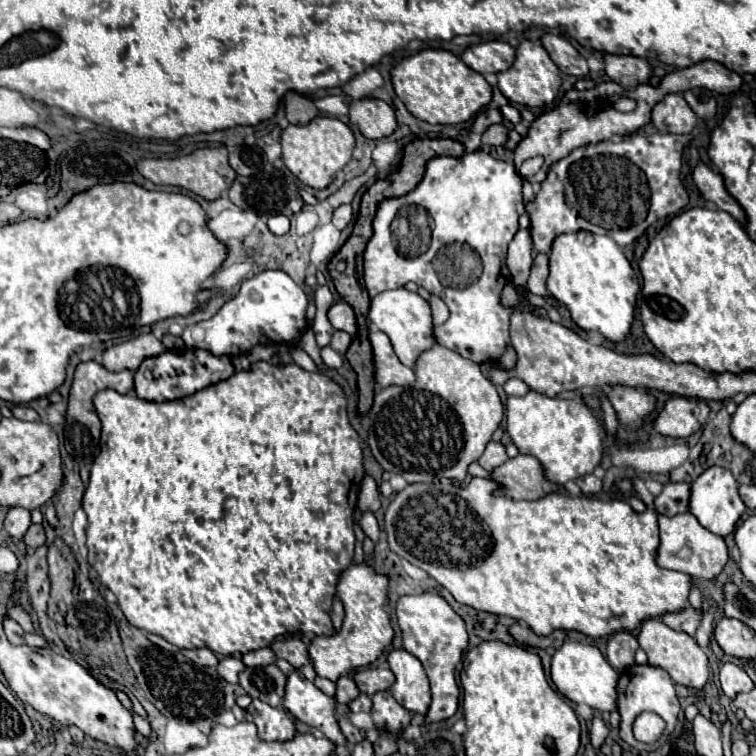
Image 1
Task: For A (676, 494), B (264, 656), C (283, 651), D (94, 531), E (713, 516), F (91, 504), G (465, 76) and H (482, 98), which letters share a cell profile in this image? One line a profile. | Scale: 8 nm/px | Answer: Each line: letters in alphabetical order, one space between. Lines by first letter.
A
B
C
D F
E
G H

